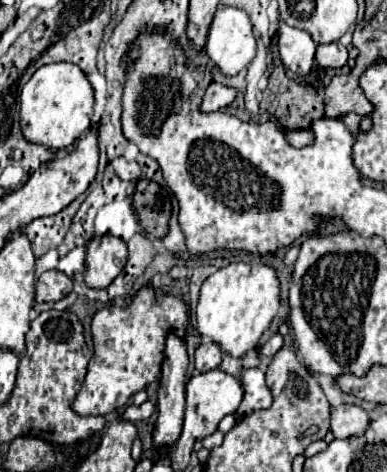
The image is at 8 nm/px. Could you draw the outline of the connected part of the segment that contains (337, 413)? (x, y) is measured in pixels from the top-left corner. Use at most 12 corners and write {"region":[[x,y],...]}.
{"region":[[357,405],[331,410],[335,438],[359,436],[369,422]]}

